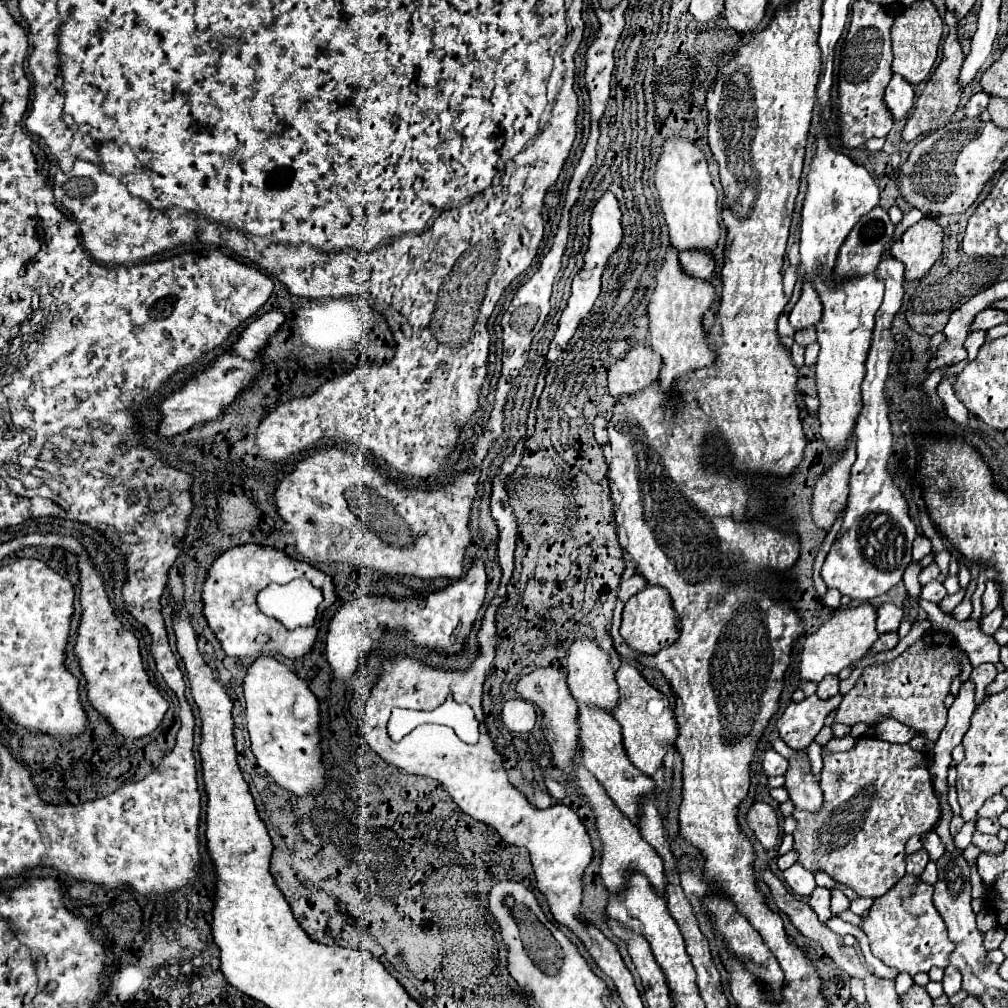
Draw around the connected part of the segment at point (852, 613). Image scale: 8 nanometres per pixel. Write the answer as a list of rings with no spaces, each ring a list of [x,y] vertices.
[[[862,603],[858,607],[838,611],[816,633],[806,637],[804,651],[802,651],[802,663],[800,663],[800,677],[820,683],[824,675],[830,675],[830,673],[838,675],[844,667],[862,659],[872,647],[872,643],[878,639],[876,617],[878,613],[872,603]]]

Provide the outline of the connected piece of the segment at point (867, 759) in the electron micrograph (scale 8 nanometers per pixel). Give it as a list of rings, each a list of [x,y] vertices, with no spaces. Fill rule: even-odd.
[[[862,735],[852,749],[824,755],[820,787],[824,789],[824,805],[820,807],[820,813],[804,813],[800,809],[794,809],[792,813],[798,821],[794,831],[794,849],[800,855],[798,861],[810,871],[826,871],[834,881],[852,887],[860,897],[882,897],[906,875],[906,841],[912,835],[930,831],[940,817],[940,805],[930,781],[926,753],[914,751],[910,745],[894,745]]]

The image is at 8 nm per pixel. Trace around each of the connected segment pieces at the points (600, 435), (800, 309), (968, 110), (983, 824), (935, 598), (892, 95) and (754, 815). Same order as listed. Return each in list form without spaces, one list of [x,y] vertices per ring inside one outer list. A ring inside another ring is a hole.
[[[596,417],[596,421],[594,421],[594,437],[596,437],[596,441],[600,445],[608,443],[608,433],[606,433],[606,421],[604,421],[604,417]]]
[[[808,285],[808,289],[802,289],[800,301],[790,313],[790,325],[800,331],[806,327],[816,327],[822,319],[822,301],[816,293],[814,285]]]
[[[976,93],[976,95],[972,95],[970,99],[968,99],[968,103],[966,103],[966,107],[964,107],[964,115],[966,117],[980,117],[980,113],[986,109],[986,105],[988,105],[988,95],[986,93]]]
[[[978,819],[976,821],[976,831],[978,833],[992,833],[992,835],[996,835],[998,829],[1000,829],[998,819]]]
[[[932,581],[932,583],[928,583],[928,585],[924,585],[924,587],[922,587],[920,597],[922,597],[922,599],[926,599],[926,601],[932,601],[932,603],[936,603],[936,605],[938,605],[938,603],[946,597],[946,589],[944,589],[944,585],[942,585],[942,583]]]
[[[894,75],[892,81],[888,83],[886,87],[886,95],[884,95],[884,101],[894,117],[896,123],[904,121],[914,105],[914,89],[908,81],[904,81],[904,77],[900,75]]]
[[[754,803],[746,815],[752,831],[764,845],[764,849],[774,849],[780,839],[780,819],[770,803]]]

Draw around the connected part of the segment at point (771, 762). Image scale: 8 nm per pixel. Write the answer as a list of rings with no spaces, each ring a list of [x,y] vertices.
[[[770,749],[770,751],[766,751],[766,755],[762,759],[762,769],[768,777],[784,775],[788,769],[788,761],[782,755],[778,755],[774,749]]]

